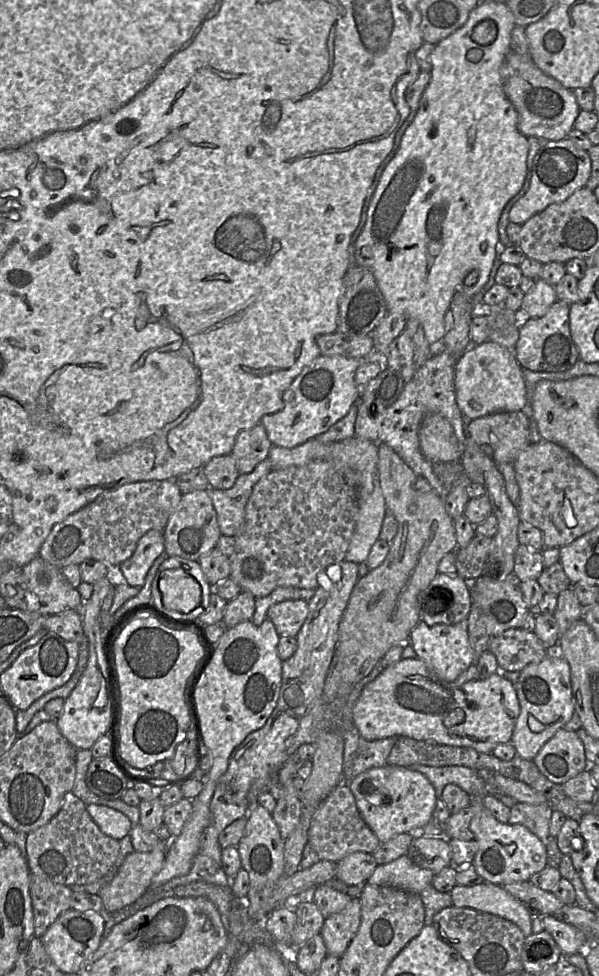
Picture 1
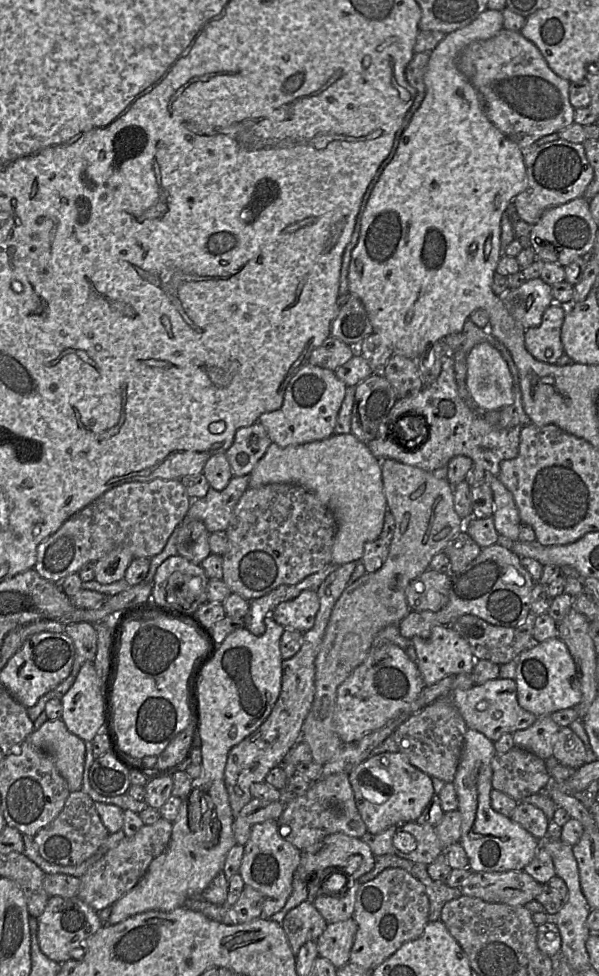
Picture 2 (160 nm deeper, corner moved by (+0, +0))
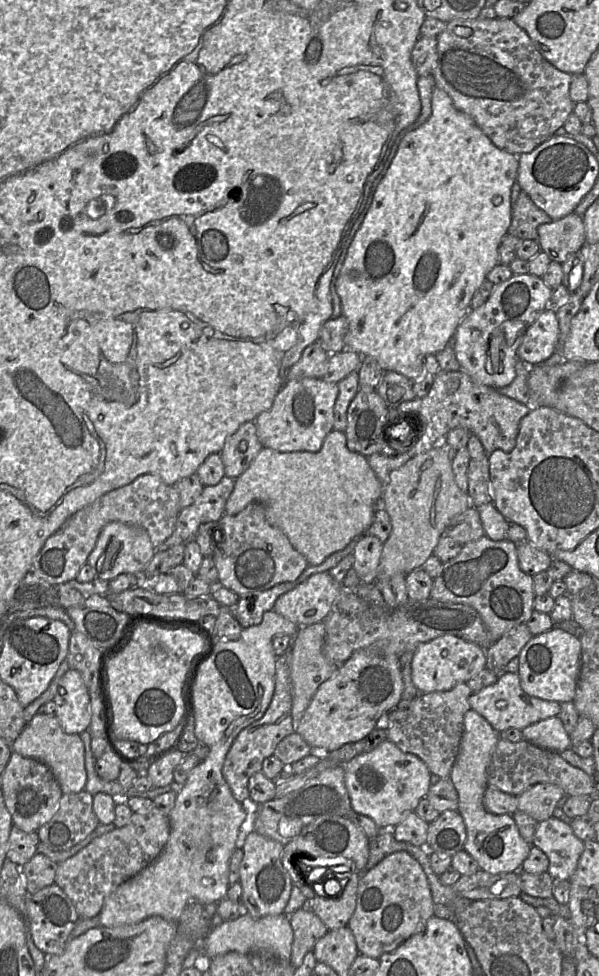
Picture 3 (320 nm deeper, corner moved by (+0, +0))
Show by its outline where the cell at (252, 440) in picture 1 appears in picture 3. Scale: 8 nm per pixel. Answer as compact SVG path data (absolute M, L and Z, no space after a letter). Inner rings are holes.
M254 421L240 425L226 440L220 456L225 475L237 479L262 449Z

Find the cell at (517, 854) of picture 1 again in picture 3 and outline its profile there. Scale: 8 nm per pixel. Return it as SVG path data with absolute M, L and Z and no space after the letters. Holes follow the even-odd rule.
M470 708L464 716L464 731L449 776L458 794L458 812L466 828L464 850L474 858L479 869L491 874L521 871L532 846L520 835L512 815L491 814L483 805L484 793L489 787L488 767L499 739L499 732Z

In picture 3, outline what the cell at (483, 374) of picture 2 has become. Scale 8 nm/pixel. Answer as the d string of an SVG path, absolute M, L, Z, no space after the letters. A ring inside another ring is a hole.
M528 274L513 275L493 286L487 301L469 310L455 334L455 355L462 371L475 382L495 389L509 385L515 378L517 350L526 330L550 306L552 288L541 277Z

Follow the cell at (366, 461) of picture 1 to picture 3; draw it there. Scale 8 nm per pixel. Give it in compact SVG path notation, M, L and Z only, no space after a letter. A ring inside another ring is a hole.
M333 429L317 452L279 452L262 447L249 467L235 480L234 489L226 502L225 514L236 515L253 502L262 504L268 523L281 530L293 548L313 566L323 563L330 555L367 533L376 509L381 505L383 488L366 457L350 450L345 433Z

